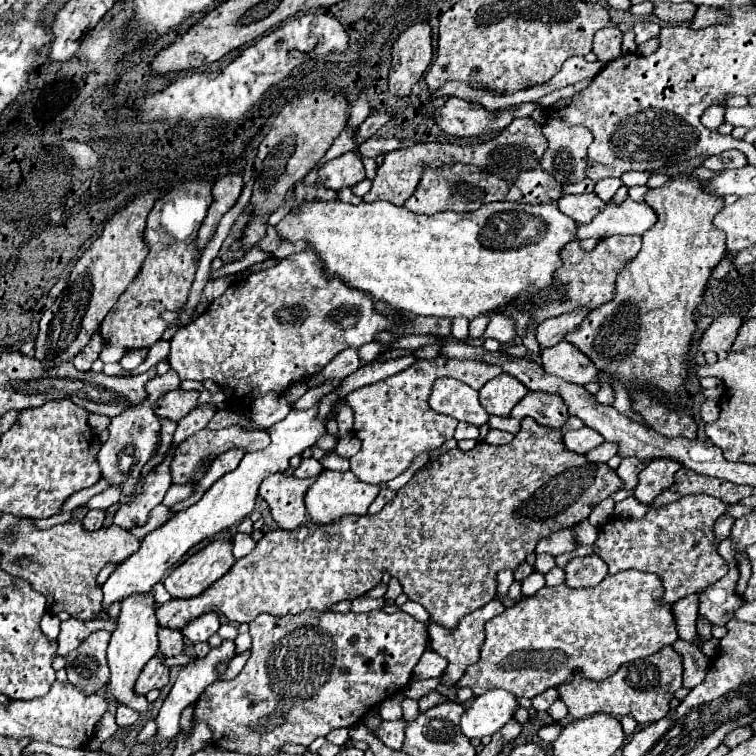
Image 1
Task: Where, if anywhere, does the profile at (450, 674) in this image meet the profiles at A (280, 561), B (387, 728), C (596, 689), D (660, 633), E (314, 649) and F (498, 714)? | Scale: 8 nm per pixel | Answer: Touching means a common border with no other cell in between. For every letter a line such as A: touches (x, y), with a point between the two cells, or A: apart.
A: touches (461, 617)
B: apart
C: apart
D: touches (480, 648)
E: touches (427, 634)
F: apart

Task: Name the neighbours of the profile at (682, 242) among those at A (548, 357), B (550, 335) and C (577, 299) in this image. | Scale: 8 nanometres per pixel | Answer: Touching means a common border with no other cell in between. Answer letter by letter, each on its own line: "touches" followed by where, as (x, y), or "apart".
A: touches (583, 353)
B: touches (576, 326)
C: touches (617, 277)

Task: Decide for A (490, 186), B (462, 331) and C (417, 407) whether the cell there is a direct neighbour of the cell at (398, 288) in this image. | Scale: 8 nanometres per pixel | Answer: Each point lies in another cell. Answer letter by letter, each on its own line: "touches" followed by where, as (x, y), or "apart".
A: touches (450, 210)
B: touches (461, 316)
C: apart

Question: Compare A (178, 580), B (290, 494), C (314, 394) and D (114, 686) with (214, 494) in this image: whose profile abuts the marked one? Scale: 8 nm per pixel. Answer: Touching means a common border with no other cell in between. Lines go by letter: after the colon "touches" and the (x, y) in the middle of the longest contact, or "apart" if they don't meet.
A: touches (216, 536)
B: touches (266, 478)
C: touches (304, 408)
D: touches (134, 594)

